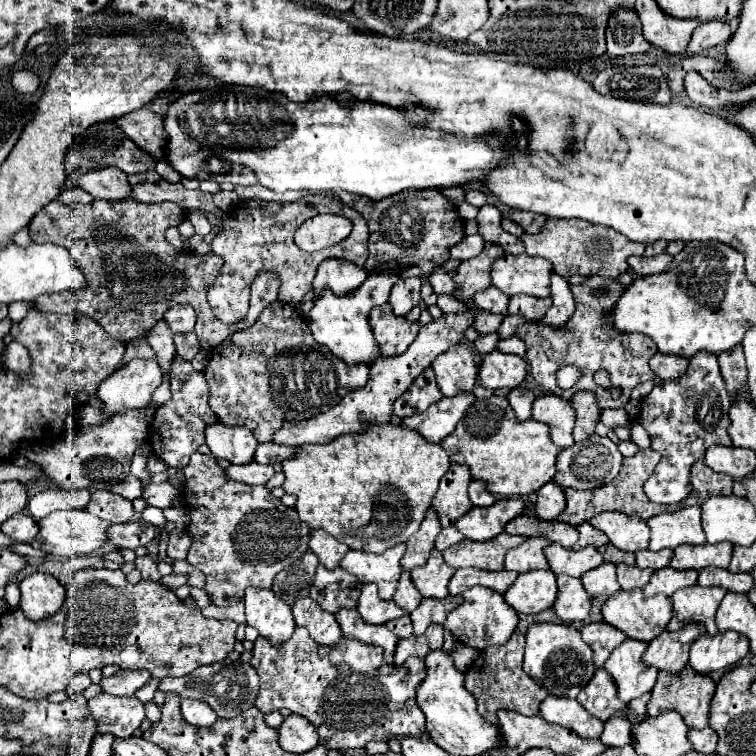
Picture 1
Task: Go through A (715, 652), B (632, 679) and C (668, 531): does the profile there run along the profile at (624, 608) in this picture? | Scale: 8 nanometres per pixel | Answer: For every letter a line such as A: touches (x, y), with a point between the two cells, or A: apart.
A: apart
B: touches (636, 639)
C: apart

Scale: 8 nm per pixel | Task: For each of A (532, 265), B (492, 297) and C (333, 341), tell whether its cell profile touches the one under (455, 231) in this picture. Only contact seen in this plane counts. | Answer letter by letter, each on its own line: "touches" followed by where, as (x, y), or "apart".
A: apart
B: apart
C: touches (384, 272)

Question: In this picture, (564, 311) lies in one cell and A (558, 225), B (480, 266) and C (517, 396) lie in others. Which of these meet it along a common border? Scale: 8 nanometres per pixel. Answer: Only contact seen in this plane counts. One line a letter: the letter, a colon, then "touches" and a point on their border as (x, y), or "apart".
A: touches (561, 275)
B: apart
C: apart

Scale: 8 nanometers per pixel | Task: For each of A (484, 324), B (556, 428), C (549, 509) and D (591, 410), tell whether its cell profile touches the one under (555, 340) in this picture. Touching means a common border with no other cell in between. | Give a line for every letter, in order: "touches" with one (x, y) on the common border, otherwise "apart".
A: apart
B: touches (557, 395)
C: apart
D: touches (591, 391)

